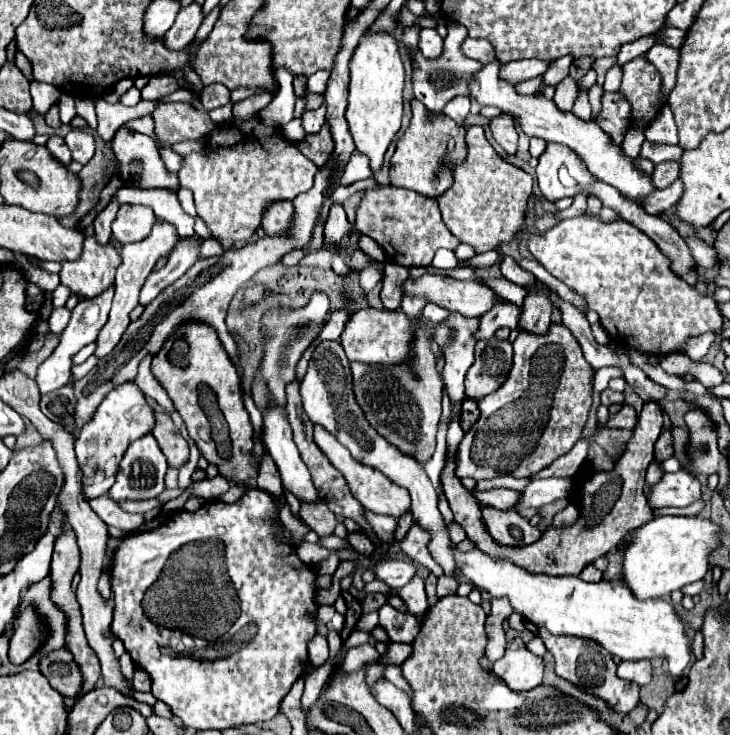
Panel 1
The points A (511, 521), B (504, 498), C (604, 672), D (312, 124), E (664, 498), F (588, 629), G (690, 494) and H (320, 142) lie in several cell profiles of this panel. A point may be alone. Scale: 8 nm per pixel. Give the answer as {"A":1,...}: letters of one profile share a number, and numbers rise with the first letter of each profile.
{"A":1,"B":2,"C":3,"D":4,"E":5,"F":6,"G":5,"H":7}

